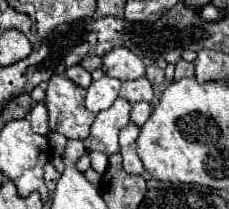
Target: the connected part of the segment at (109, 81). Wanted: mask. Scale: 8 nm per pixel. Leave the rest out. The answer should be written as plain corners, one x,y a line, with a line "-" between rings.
103,75
99,81
93,81
89,85
87,97
85,97
85,107
93,113
109,109
113,105
113,101
119,97
119,89
121,89
119,79

